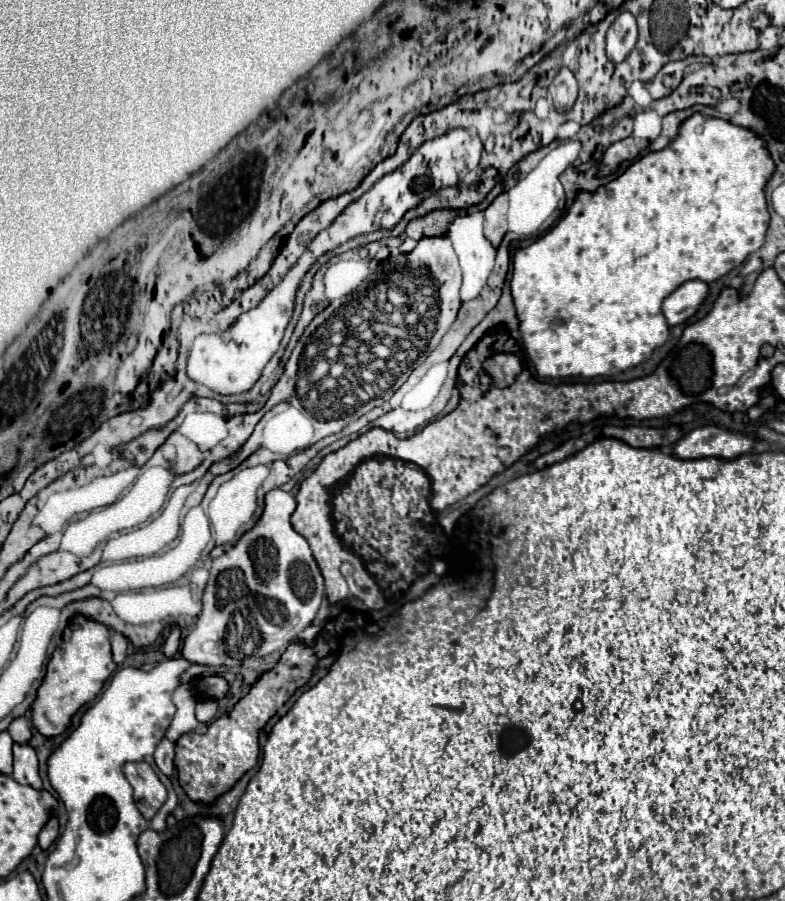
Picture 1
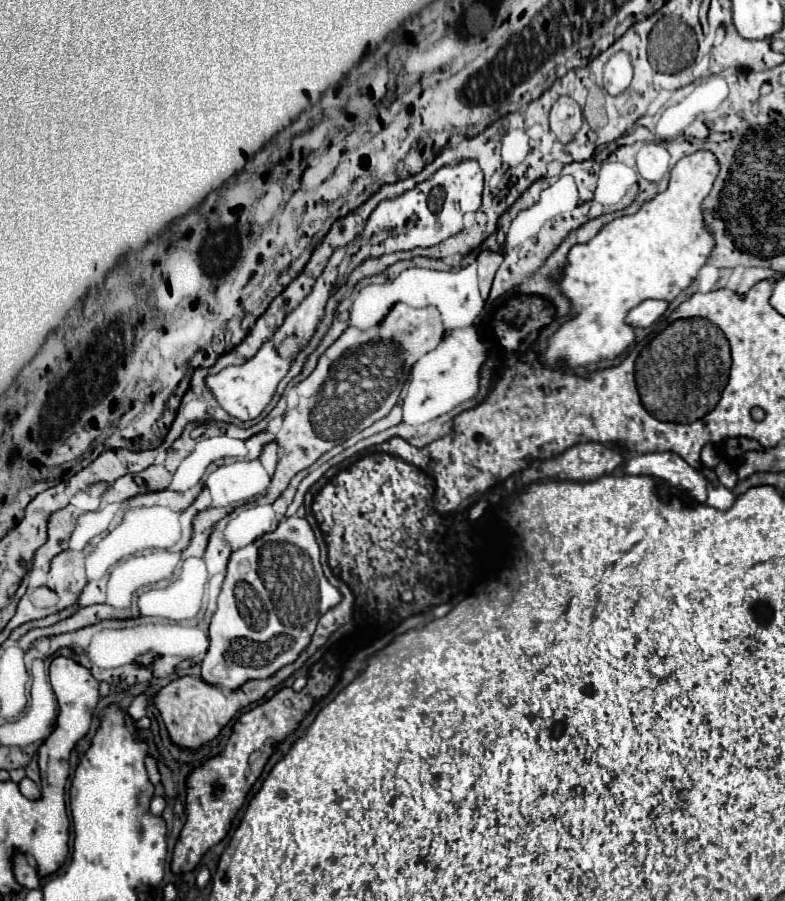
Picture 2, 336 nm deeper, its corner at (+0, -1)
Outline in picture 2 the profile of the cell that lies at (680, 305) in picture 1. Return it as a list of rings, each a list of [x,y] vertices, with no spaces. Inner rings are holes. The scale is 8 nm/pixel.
[[[643,301],[641,305],[637,305],[635,309],[631,309],[625,317],[625,323],[631,325],[633,329],[641,329],[641,327],[649,327],[653,325],[667,309],[665,301]]]

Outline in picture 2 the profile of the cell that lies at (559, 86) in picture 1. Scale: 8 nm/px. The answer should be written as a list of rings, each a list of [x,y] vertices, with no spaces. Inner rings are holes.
[[[559,97],[551,109],[549,121],[551,121],[551,133],[561,143],[569,143],[577,131],[581,129],[583,117],[581,107],[571,97]]]

